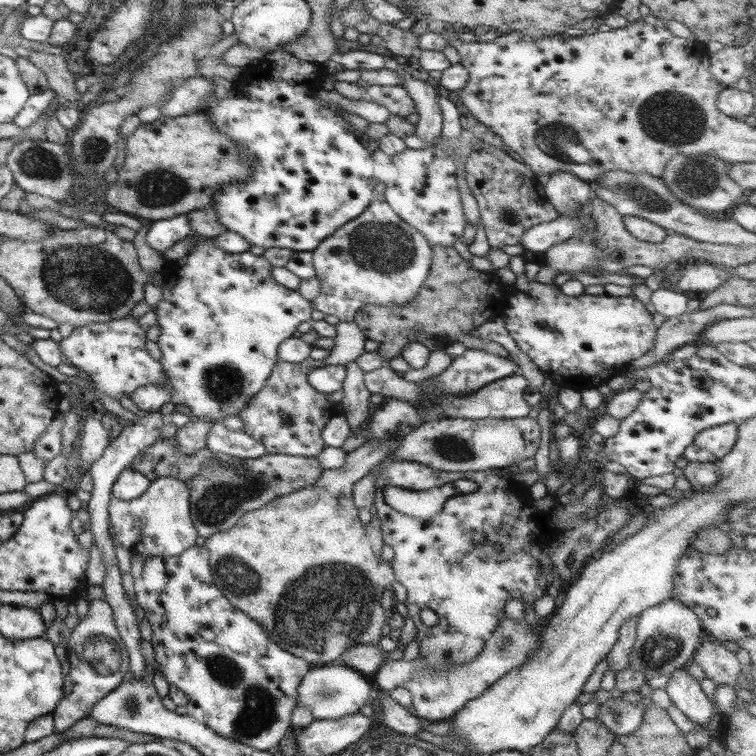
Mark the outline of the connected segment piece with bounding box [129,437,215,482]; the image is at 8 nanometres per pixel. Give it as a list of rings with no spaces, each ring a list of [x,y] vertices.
[[[174,437],[155,440],[153,444],[143,450],[139,460],[130,462],[129,467],[150,481],[159,477],[171,477],[185,482],[199,471],[205,457],[215,455],[204,446],[195,454],[183,456],[173,448],[173,443],[175,443]]]

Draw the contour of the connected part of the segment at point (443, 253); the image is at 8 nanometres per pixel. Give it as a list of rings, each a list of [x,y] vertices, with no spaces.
[[[433,245],[431,266],[410,302],[403,307],[379,307],[364,305],[353,315],[353,322],[366,339],[377,344],[375,350],[386,362],[400,355],[403,346],[411,342],[423,342],[430,337],[441,345],[453,342],[463,344],[467,349],[484,350],[489,354],[507,357],[508,352],[488,340],[469,336],[484,322],[490,321],[507,305],[508,288],[497,278],[495,271],[483,272],[471,267],[469,261],[459,256],[453,247]]]

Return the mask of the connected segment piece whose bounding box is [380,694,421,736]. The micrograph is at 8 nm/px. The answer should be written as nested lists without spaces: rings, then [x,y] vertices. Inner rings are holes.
[[[380,694],[383,715],[381,720],[393,732],[413,736],[421,730],[419,719],[395,702],[389,695]]]

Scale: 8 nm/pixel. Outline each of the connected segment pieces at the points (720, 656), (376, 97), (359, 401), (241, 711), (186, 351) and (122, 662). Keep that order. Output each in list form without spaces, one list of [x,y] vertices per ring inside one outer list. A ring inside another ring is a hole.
[[[702,634],[702,642],[695,650],[691,661],[694,661],[703,671],[705,678],[715,685],[727,684],[735,691],[737,676],[744,672],[737,661],[736,654],[725,648],[707,634]]]
[[[369,86],[365,89],[364,100],[385,107],[389,114],[400,117],[416,112],[413,100],[400,86]]]
[[[355,362],[345,364],[346,375],[341,385],[343,397],[337,403],[340,413],[347,421],[350,434],[357,434],[369,418],[370,393],[363,385],[363,371]]]
[[[194,545],[179,556],[151,556],[143,563],[141,576],[133,582],[133,596],[151,629],[150,646],[158,672],[167,684],[177,687],[188,698],[185,715],[192,716],[217,735],[255,750],[276,749],[285,730],[291,727],[290,717],[297,706],[297,686],[313,666],[276,646],[259,623],[227,601],[214,586],[208,551]],[[205,628],[213,633],[212,642],[205,642],[199,636],[198,630]]]
[[[192,233],[189,237],[195,241],[193,248],[178,260],[166,262],[163,266],[161,275],[165,278],[163,286],[161,287],[161,300],[158,302],[155,312],[156,324],[160,331],[157,338],[157,348],[161,351],[159,363],[163,367],[163,382],[161,383],[147,383],[145,386],[139,387],[131,394],[130,398],[137,408],[145,410],[145,412],[159,411],[159,408],[165,404],[165,402],[171,402],[173,405],[185,405],[191,411],[194,418],[207,418],[207,420],[221,421],[225,416],[235,416],[237,412],[243,408],[251,400],[253,394],[257,394],[263,384],[267,380],[267,376],[271,372],[273,366],[277,361],[276,352],[278,346],[289,337],[296,335],[297,325],[300,322],[311,320],[311,312],[314,310],[311,307],[310,302],[304,300],[297,291],[289,290],[284,286],[279,286],[273,278],[271,278],[272,266],[262,257],[262,255],[253,255],[249,251],[237,252],[237,254],[229,254],[229,252],[223,252],[221,248],[215,248],[213,246],[213,239],[203,238],[203,236],[197,236]]]
[[[101,599],[87,603],[87,615],[77,621],[65,645],[72,689],[59,700],[50,713],[55,732],[64,730],[77,720],[87,717],[91,706],[99,698],[115,690],[121,684],[125,672],[129,671],[128,655],[115,628],[111,607]]]

